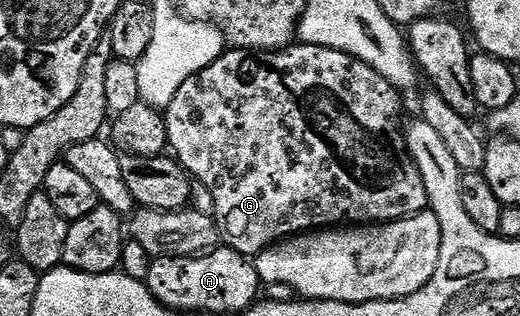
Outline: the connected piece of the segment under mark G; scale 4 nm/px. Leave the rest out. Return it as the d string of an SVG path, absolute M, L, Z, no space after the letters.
M296 42L280 49L279 52L225 50L213 64L206 66L206 70L182 82L178 94L174 94L163 117L168 131L168 148L171 155L179 160L184 171L193 180L200 180L202 186L206 186L206 190L210 190L210 195L214 197L214 219L217 228L220 229L221 241L235 252L255 258L271 244L279 244L290 236L337 226L387 224L389 220L405 220L408 216L417 216L419 212L428 208L426 182L422 182L422 174L408 152L408 141L402 124L400 128L400 111L404 108L400 96L401 89L383 80L366 62L342 50L330 50L326 46Z

